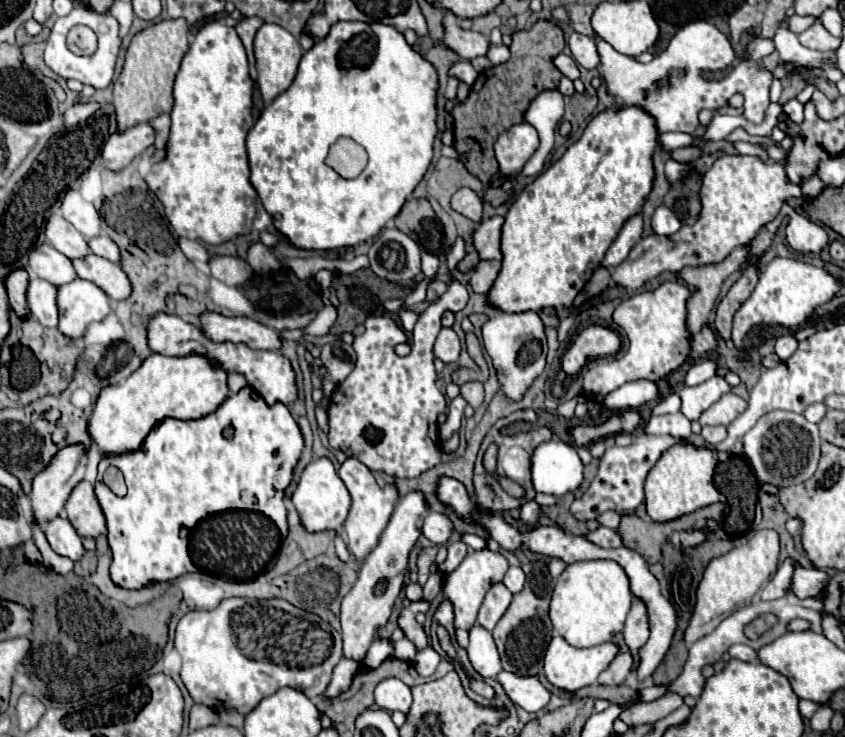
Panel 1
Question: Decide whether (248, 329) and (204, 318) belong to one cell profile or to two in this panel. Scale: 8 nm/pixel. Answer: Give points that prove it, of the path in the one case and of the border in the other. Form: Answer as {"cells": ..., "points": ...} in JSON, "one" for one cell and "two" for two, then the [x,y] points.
{"cells":"one","points":[[226,324]]}

